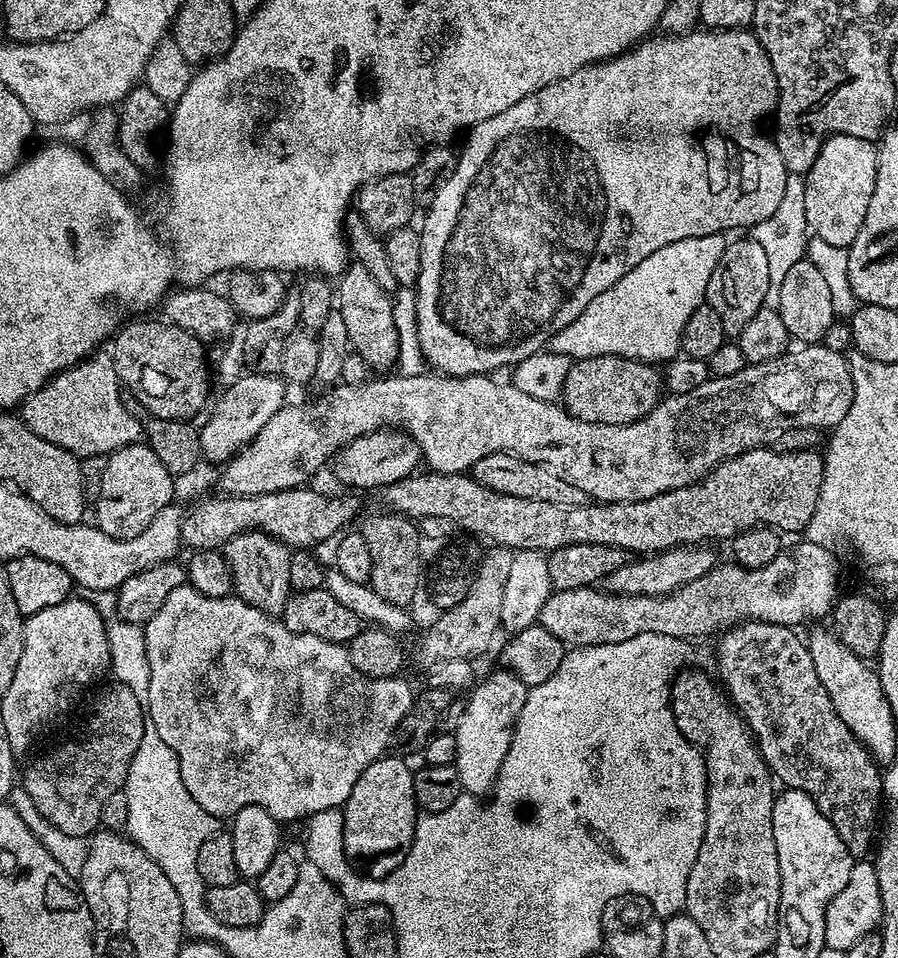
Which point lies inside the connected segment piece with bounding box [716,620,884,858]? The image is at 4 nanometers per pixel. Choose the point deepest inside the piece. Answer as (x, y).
(771, 681)

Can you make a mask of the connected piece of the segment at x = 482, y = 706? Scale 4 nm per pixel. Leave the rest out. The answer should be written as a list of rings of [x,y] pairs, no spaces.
[[[507,670],[499,671],[484,680],[482,678],[473,687],[454,733],[454,767],[458,770],[460,787],[467,795],[478,798],[487,795],[495,783],[496,774],[512,741],[517,716],[527,696],[527,685],[516,675]]]

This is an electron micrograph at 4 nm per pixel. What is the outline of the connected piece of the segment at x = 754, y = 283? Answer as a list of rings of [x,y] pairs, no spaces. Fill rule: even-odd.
[[[751,238],[729,239],[725,243],[722,258],[718,258],[718,266],[714,266],[714,274],[710,274],[710,282],[706,286],[706,303],[712,307],[714,314],[718,314],[725,337],[739,337],[742,326],[746,326],[746,322],[750,322],[750,318],[754,318],[754,314],[758,314],[758,310],[765,307],[769,290],[770,262],[767,261],[762,246],[758,246],[758,242],[754,242]]]

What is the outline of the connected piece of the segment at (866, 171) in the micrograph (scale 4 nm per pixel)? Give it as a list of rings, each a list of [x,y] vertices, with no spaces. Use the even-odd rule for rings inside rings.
[[[831,136],[818,150],[818,158],[804,176],[806,190],[806,222],[812,236],[830,242],[830,246],[852,247],[862,222],[866,222],[866,210],[870,206],[870,194],[874,194],[874,182],[878,170],[877,145],[870,140],[853,136]]]

